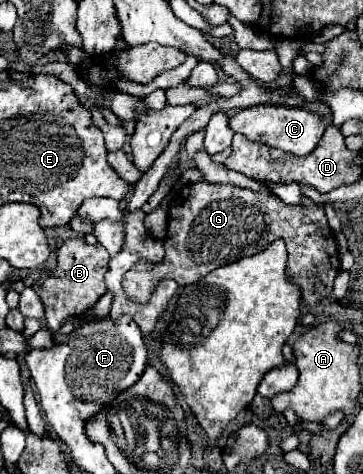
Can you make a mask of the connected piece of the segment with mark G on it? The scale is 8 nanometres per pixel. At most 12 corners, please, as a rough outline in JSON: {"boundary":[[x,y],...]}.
{"boundary":[[184,185],[164,261],[122,285],[198,283],[276,239],[286,275],[316,307],[340,271],[324,205],[268,189]]}

